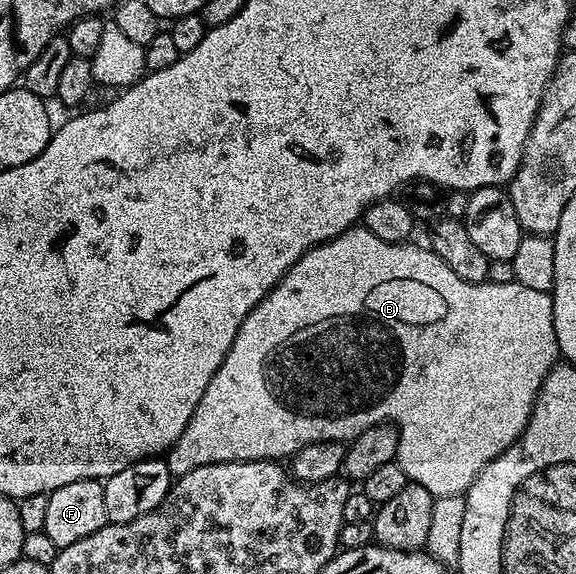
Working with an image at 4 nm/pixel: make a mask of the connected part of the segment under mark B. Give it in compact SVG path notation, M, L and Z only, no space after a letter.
M354 226L327 242L316 244L301 255L295 266L287 270L283 279L253 307L251 314L243 318L243 326L239 326L235 342L231 342L231 350L227 350L227 358L223 358L223 366L219 366L219 370L215 370L215 378L207 382L207 390L203 390L203 398L199 398L199 406L195 406L195 414L191 414L191 422L187 422L187 430L183 430L183 434L167 453L170 477L182 476L199 466L232 460L279 462L283 460L283 456L292 457L303 446L311 446L311 442L348 442L363 434L363 430L371 430L371 426L392 422L397 425L399 449L409 448L407 476L412 483L423 486L423 490L427 490L435 498L459 496L468 492L477 475L523 434L533 413L541 383L545 381L545 375L552 370L553 365L558 363L553 297L543 290L530 290L516 282L463 282L463 278L458 278L452 272L451 266L443 262L443 258L434 254L432 247L420 248L411 243L383 241L364 226Z

